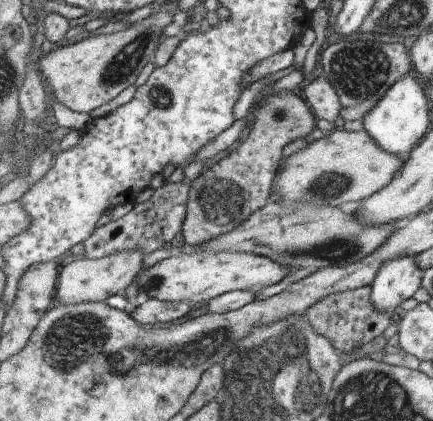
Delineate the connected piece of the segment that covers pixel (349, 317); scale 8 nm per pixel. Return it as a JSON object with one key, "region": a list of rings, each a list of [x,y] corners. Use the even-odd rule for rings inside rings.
{"region":[[[360,287],[334,293],[321,298],[306,310],[308,322],[343,356],[358,352],[364,344],[380,336],[392,322],[392,315],[379,313],[371,305],[371,290],[372,287]]]}

